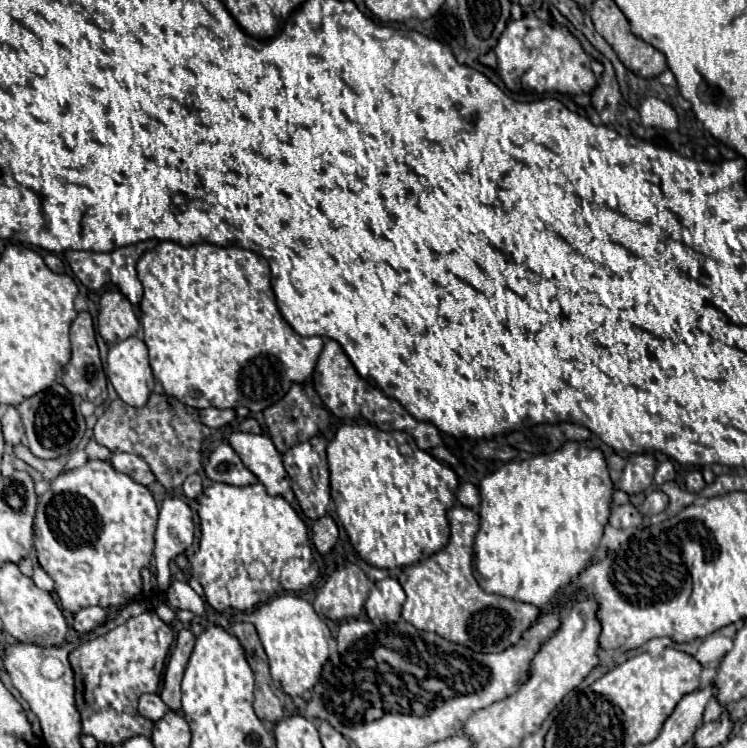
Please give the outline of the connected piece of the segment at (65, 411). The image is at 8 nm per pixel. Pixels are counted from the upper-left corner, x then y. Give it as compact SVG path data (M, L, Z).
M54 382L44 392L24 400L18 406L18 412L20 412L20 418L22 418L24 430L26 430L30 452L38 458L44 458L44 460L62 458L62 456L70 454L72 450L76 450L76 446L80 444L84 430L86 430L86 422L84 422L84 416L80 414L78 398L74 398L74 394L70 394L58 382Z

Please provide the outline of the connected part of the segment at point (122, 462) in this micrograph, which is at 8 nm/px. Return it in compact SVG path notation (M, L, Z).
M114 452L114 456L110 458L110 464L112 464L116 470L132 476L136 482L140 482L140 484L144 484L144 486L148 486L148 484L152 484L152 482L156 480L156 476L154 476L154 472L150 470L148 462L146 462L142 456L138 456L138 454Z

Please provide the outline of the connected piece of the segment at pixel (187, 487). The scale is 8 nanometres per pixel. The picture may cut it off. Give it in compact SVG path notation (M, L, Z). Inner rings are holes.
M192 474L192 476L188 476L186 482L184 482L184 494L186 494L188 498L200 496L202 488L204 488L204 486L202 486L202 476L200 476L200 474Z

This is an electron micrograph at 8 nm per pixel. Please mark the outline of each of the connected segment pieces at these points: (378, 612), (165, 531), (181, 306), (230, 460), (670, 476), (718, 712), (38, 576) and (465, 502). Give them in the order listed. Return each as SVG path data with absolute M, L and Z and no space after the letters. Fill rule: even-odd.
M384 578L374 584L368 600L366 612L374 620L378 618L384 624L396 622L400 618L400 608L406 600L406 594L396 578Z
M166 498L160 506L158 526L156 526L156 568L158 568L158 586L166 590L170 586L168 564L178 554L186 552L194 542L194 520L190 506L180 498Z
M160 242L154 250L146 252L138 260L136 270L138 270L138 278L140 278L142 286L144 286L144 296L142 296L142 302L140 302L140 322L142 322L142 328L144 328L144 344L150 350L152 372L154 372L156 380L164 386L164 392L168 396L174 396L182 404L198 408L198 410L210 408L210 406L214 406L214 408L238 408L238 406L244 406L250 412L262 412L264 408L276 404L276 400L282 400L284 394L288 392L288 388L294 382L306 382L312 376L316 360L318 360L320 350L324 346L324 340L320 336L304 338L304 336L296 334L292 330L292 326L282 318L282 314L280 314L280 310L276 306L272 286L270 286L270 266L268 266L266 258L258 256L256 252L236 248L236 246L226 246L224 248L224 246L214 246L214 244L206 244L206 242L194 244L194 246L180 246L176 242Z
M226 444L218 446L210 454L204 472L212 482L224 482L234 486L250 486L258 482L258 478L242 464L240 456Z
M662 460L662 462L658 464L658 468L656 468L654 482L656 482L658 486L662 486L664 482L674 480L674 476L676 476L676 472L674 472L674 464L672 464L670 460Z
M716 698L708 702L706 706L706 712L704 712L704 722L710 722L710 720L718 720L722 716L722 712L726 710L724 704L716 704Z
M34 562L34 578L32 578L34 582L36 582L36 586L38 588L42 588L42 590L48 590L50 594L54 594L54 580Z
M462 484L456 492L458 496L458 502L466 508L472 508L476 510L480 506L480 494L478 494L478 488L474 484Z

